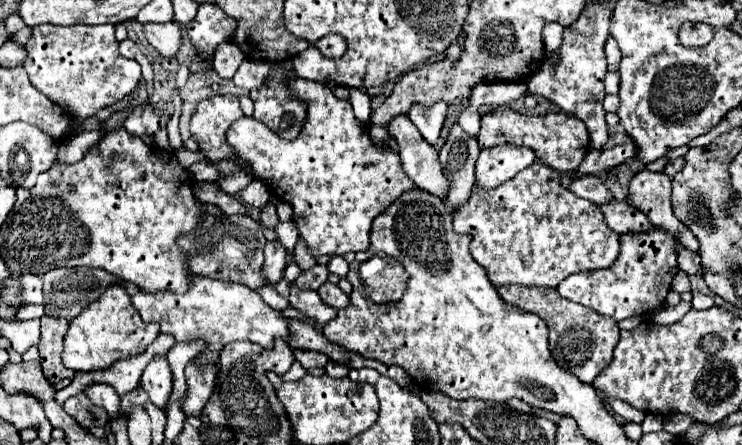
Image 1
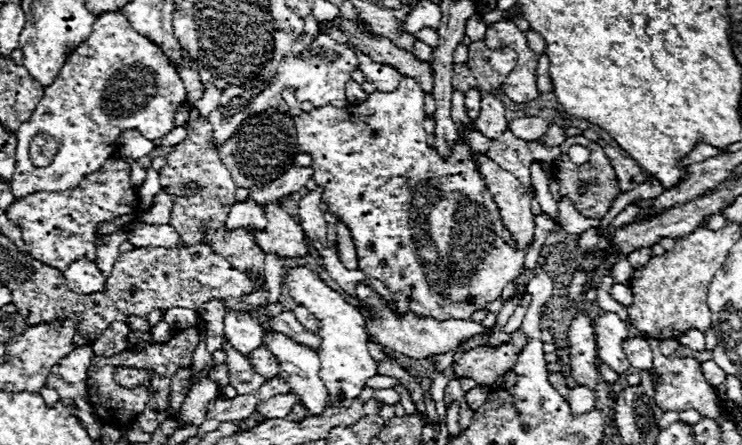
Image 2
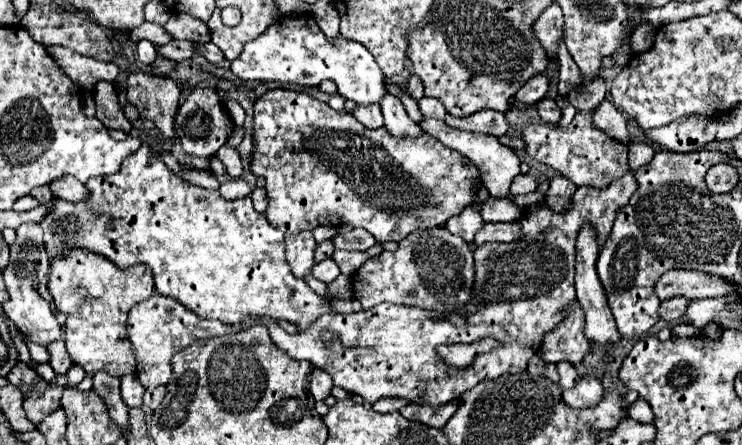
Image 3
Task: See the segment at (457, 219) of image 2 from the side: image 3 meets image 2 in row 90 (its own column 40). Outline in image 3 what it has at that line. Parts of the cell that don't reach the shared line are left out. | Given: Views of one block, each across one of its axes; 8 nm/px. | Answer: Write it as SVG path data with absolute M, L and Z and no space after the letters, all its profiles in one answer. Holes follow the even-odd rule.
M48 384L46 392L36 392L34 388L24 396L24 412L28 420L32 422L42 422L44 416L60 408L60 396L62 396L62 386L58 384Z

